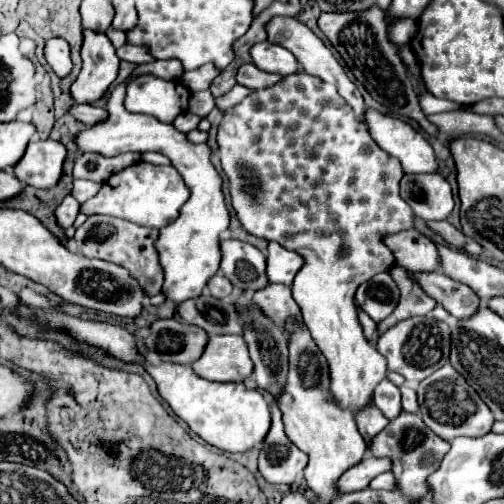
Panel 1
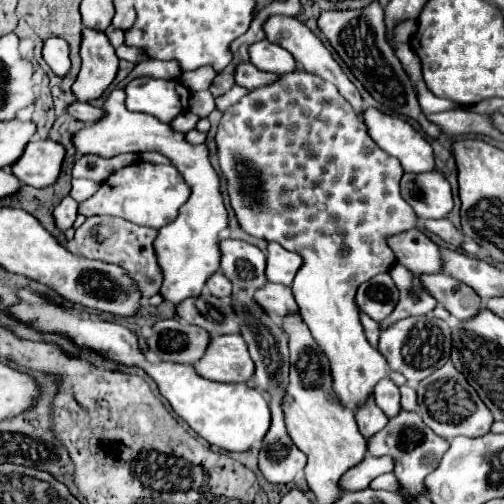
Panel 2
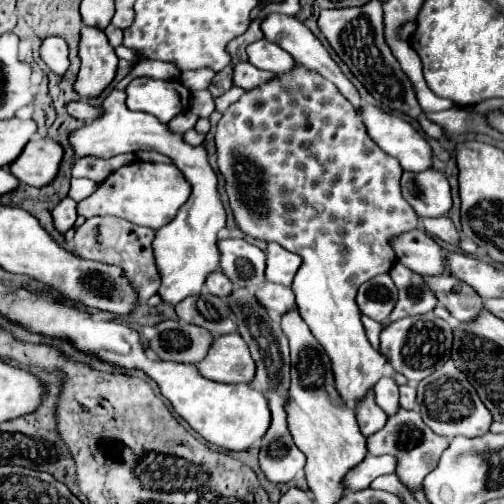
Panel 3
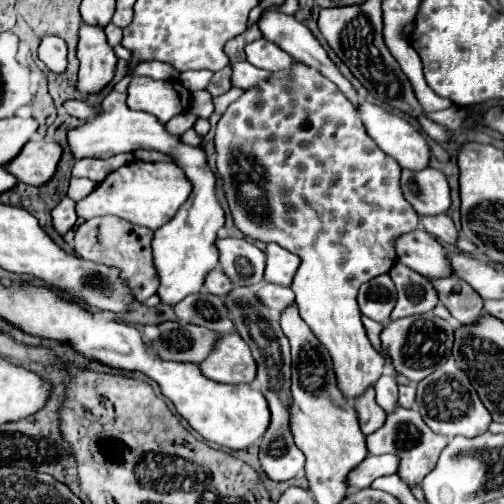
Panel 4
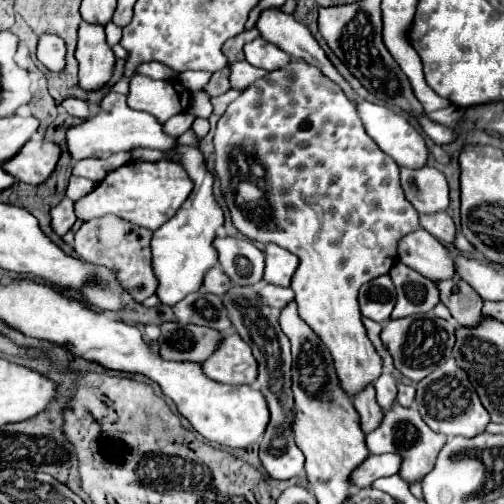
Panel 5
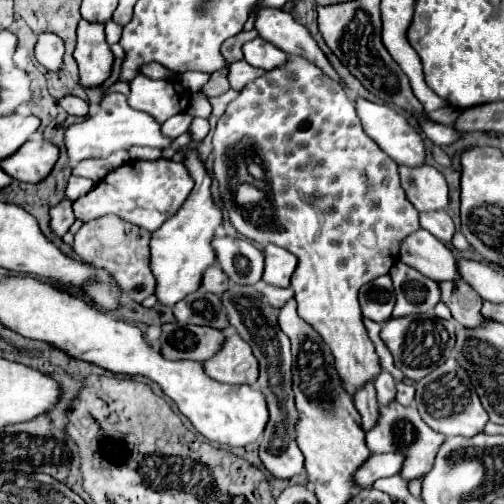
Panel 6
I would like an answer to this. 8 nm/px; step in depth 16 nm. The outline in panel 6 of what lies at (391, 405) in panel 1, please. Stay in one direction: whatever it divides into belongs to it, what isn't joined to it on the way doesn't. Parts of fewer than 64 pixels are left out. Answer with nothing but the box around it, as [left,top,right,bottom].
[376,372,396,406]

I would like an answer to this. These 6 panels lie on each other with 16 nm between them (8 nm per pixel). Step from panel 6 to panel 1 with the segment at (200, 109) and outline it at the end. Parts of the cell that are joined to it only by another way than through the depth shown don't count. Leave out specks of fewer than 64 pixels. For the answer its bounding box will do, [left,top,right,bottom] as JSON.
[190,90,214,116]

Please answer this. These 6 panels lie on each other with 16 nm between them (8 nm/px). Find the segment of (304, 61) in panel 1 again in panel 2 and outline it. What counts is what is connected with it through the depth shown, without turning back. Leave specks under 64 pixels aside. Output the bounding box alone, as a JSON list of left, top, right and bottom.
[264,16,364,116]

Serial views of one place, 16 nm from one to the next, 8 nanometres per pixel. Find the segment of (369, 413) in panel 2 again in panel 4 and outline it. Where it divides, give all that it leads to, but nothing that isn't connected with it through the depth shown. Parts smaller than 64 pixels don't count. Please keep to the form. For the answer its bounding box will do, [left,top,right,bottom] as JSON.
[354,388,386,436]

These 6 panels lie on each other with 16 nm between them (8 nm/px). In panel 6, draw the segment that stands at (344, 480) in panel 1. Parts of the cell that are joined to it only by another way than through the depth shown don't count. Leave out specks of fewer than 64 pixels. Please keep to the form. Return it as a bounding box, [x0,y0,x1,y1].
[356,454,404,488]

